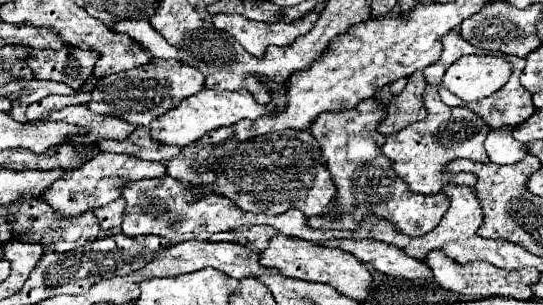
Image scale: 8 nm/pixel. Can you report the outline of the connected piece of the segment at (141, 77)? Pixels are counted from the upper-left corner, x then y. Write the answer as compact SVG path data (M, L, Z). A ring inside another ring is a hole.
M151 60L143 68L133 68L101 78L93 92L91 104L87 108L95 114L119 116L133 126L149 126L151 120L161 116L165 110L175 108L183 98L203 90L203 74L191 66L181 64L179 60Z

